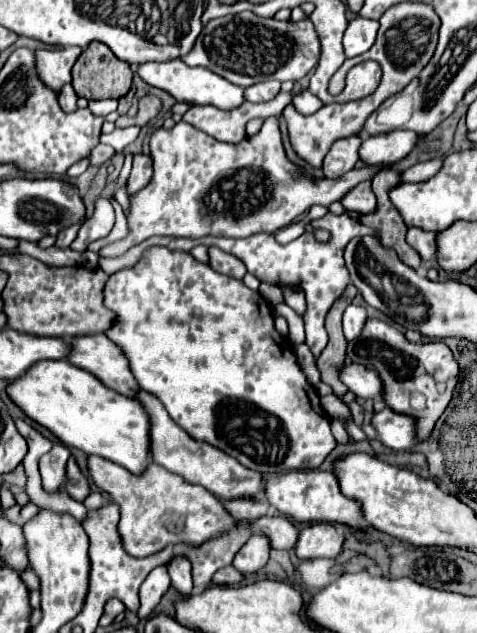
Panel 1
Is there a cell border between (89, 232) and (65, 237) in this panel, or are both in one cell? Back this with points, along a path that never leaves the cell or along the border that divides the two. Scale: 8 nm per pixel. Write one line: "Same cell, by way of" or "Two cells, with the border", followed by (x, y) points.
Two cells, with the border (71, 247), (71, 244), (77, 237), (79, 228), (82, 226), (82, 223)

